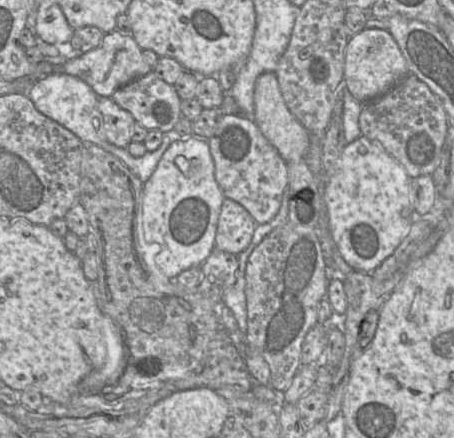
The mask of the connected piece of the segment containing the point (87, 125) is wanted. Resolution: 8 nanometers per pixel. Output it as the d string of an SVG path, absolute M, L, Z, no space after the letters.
M54 72L42 77L30 87L27 95L42 114L70 130L84 144L96 144L119 158L143 183L154 173L159 160L175 138L174 132L164 133L161 145L155 151L147 151L142 157L132 156L127 147L109 143L105 137L103 116L98 109L99 96L86 82L70 74Z

